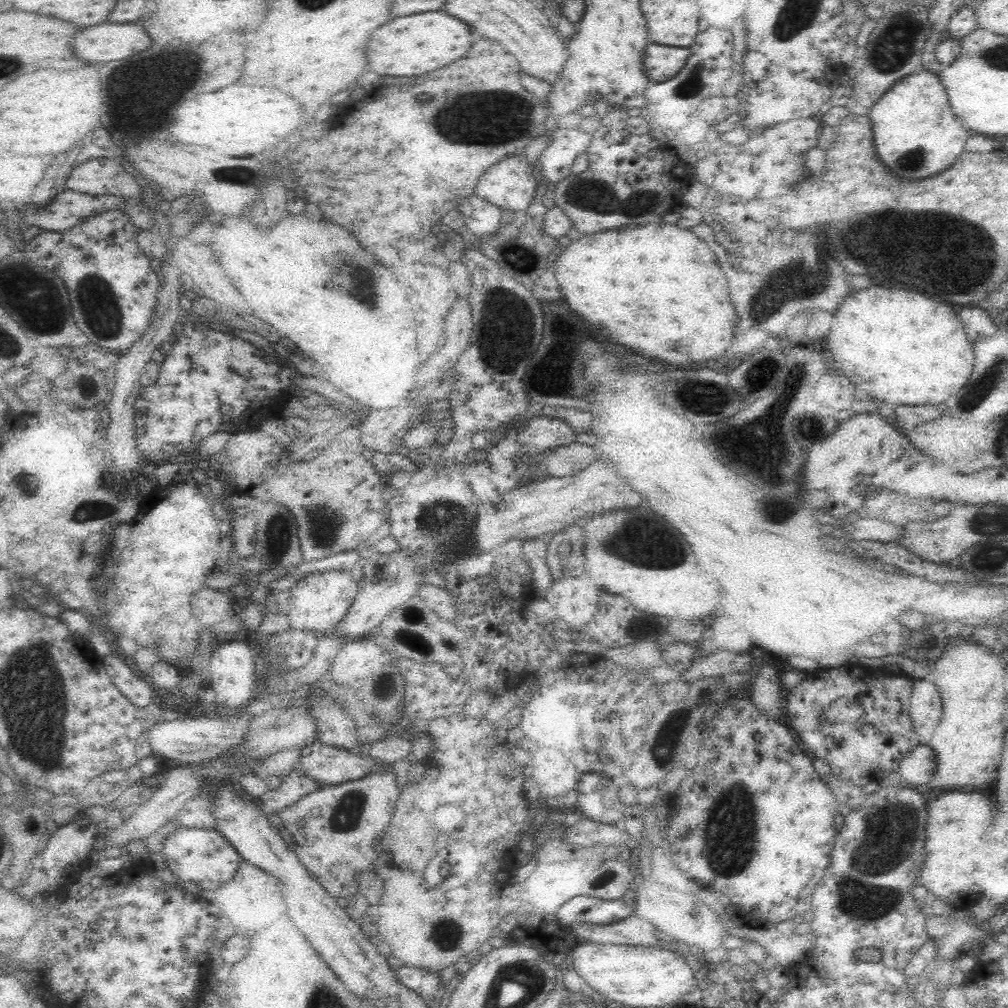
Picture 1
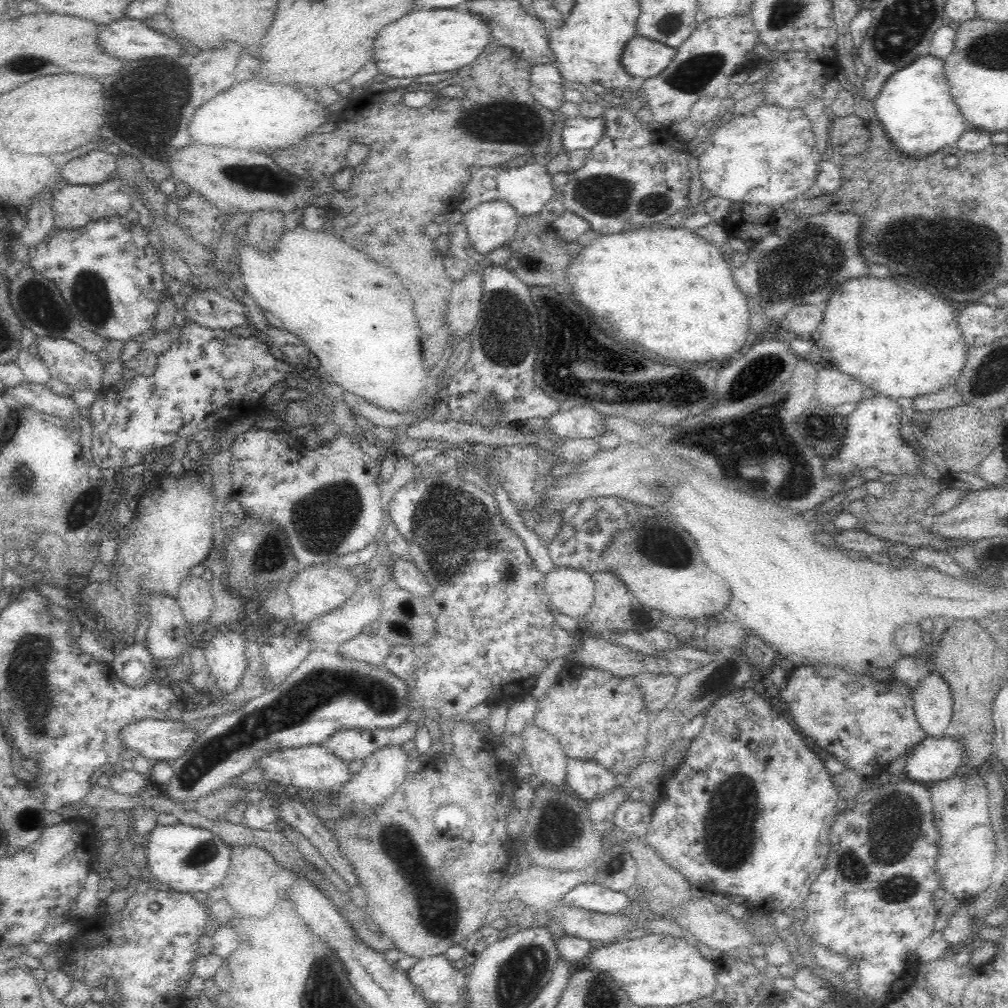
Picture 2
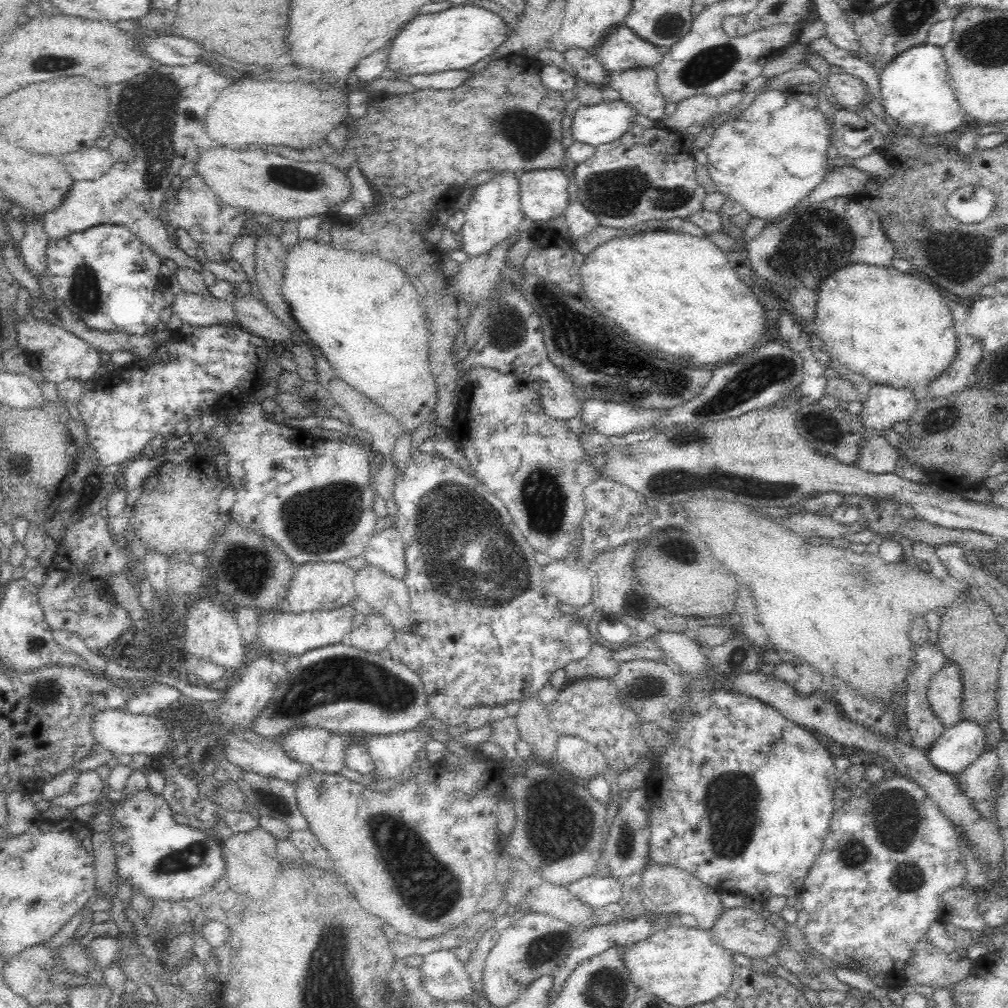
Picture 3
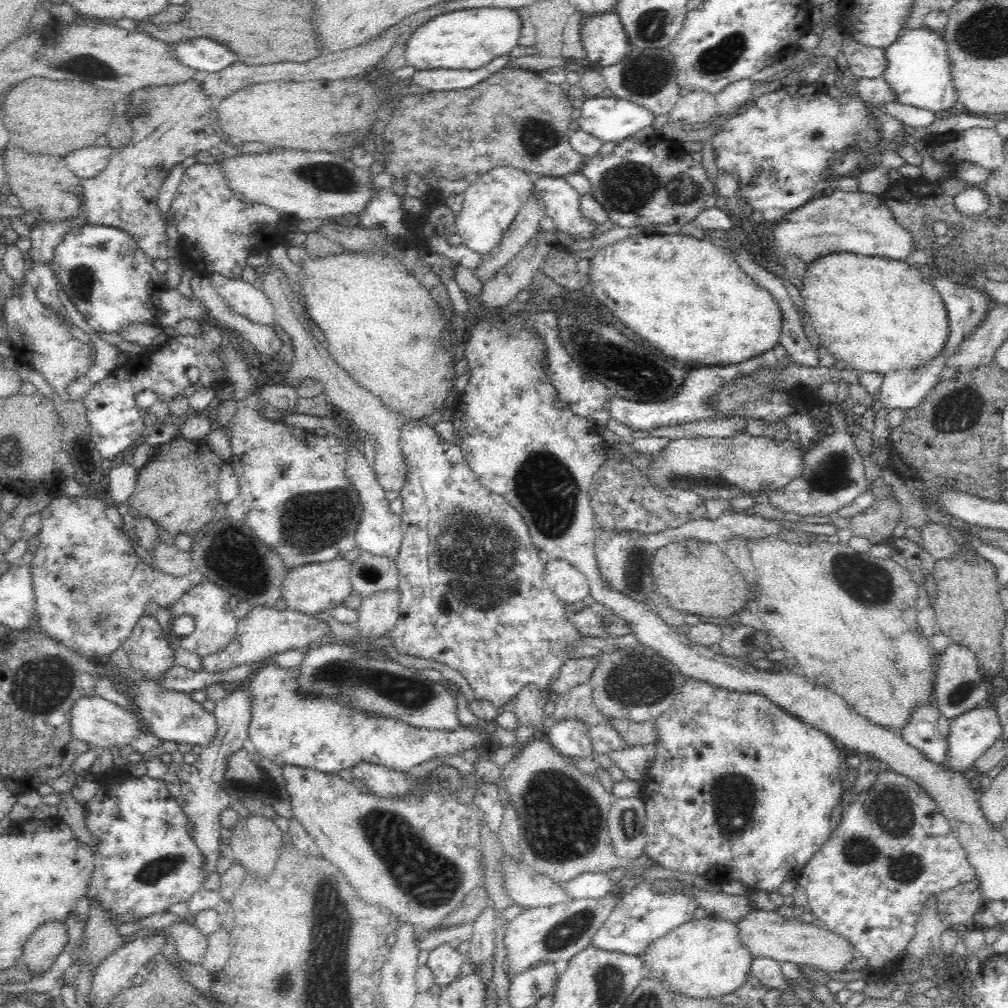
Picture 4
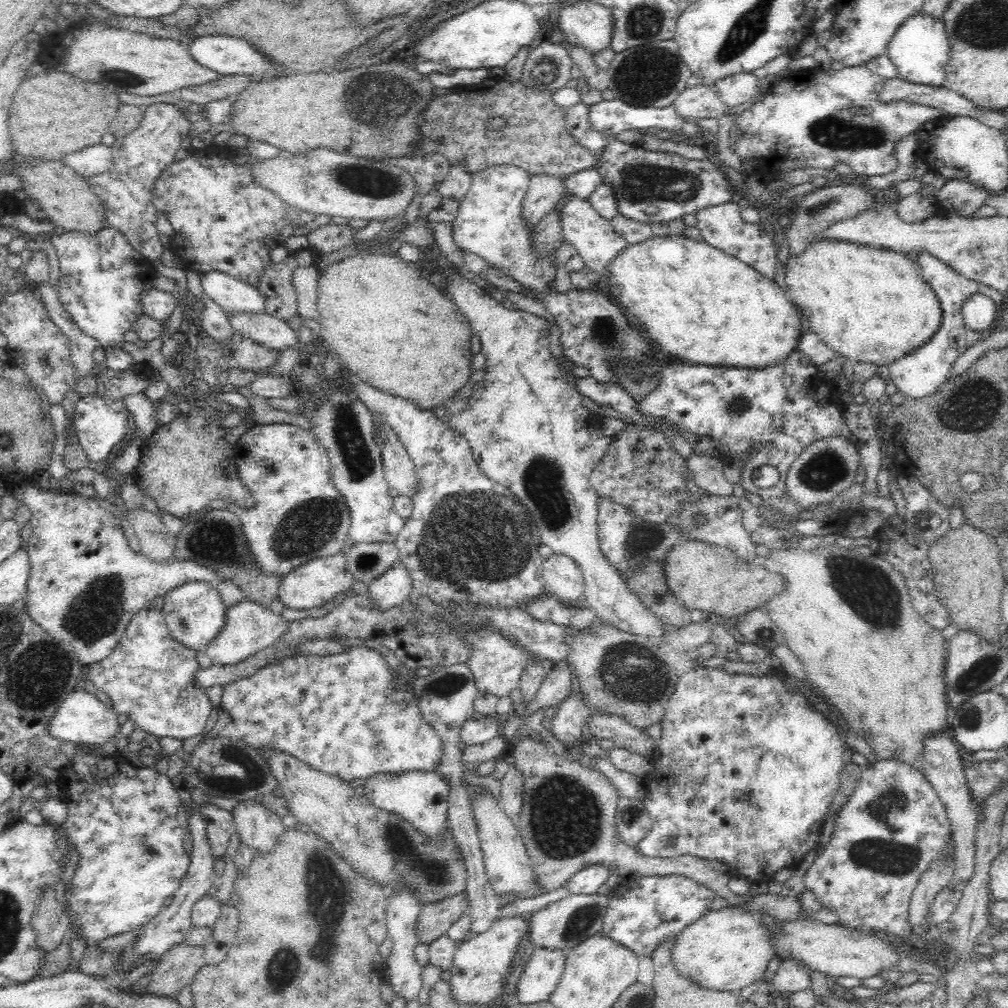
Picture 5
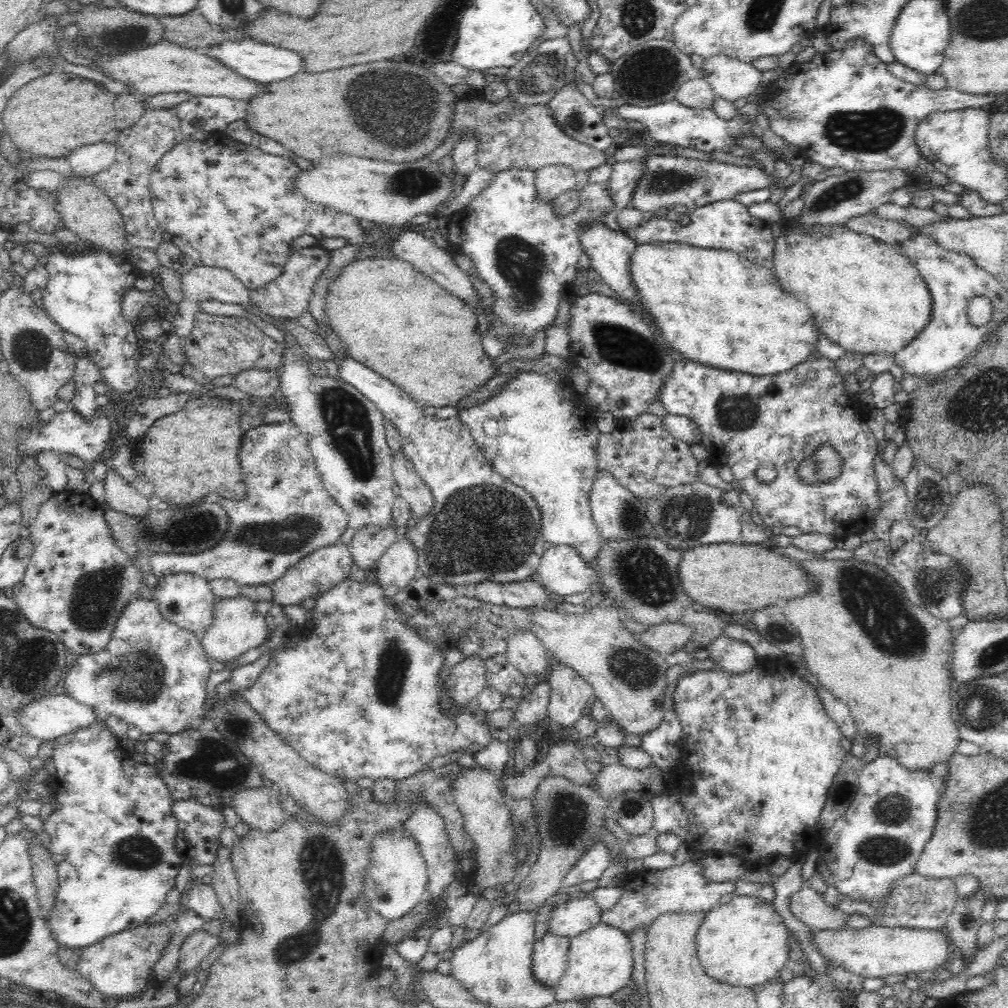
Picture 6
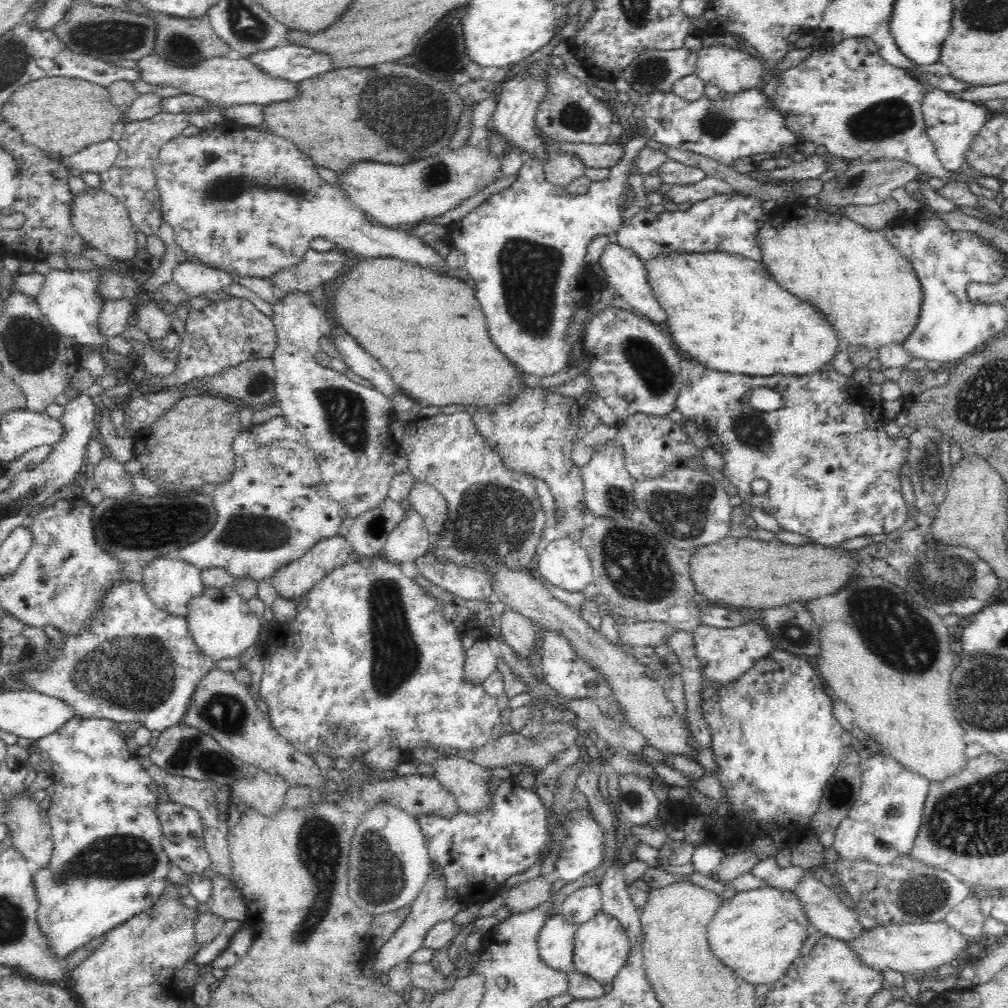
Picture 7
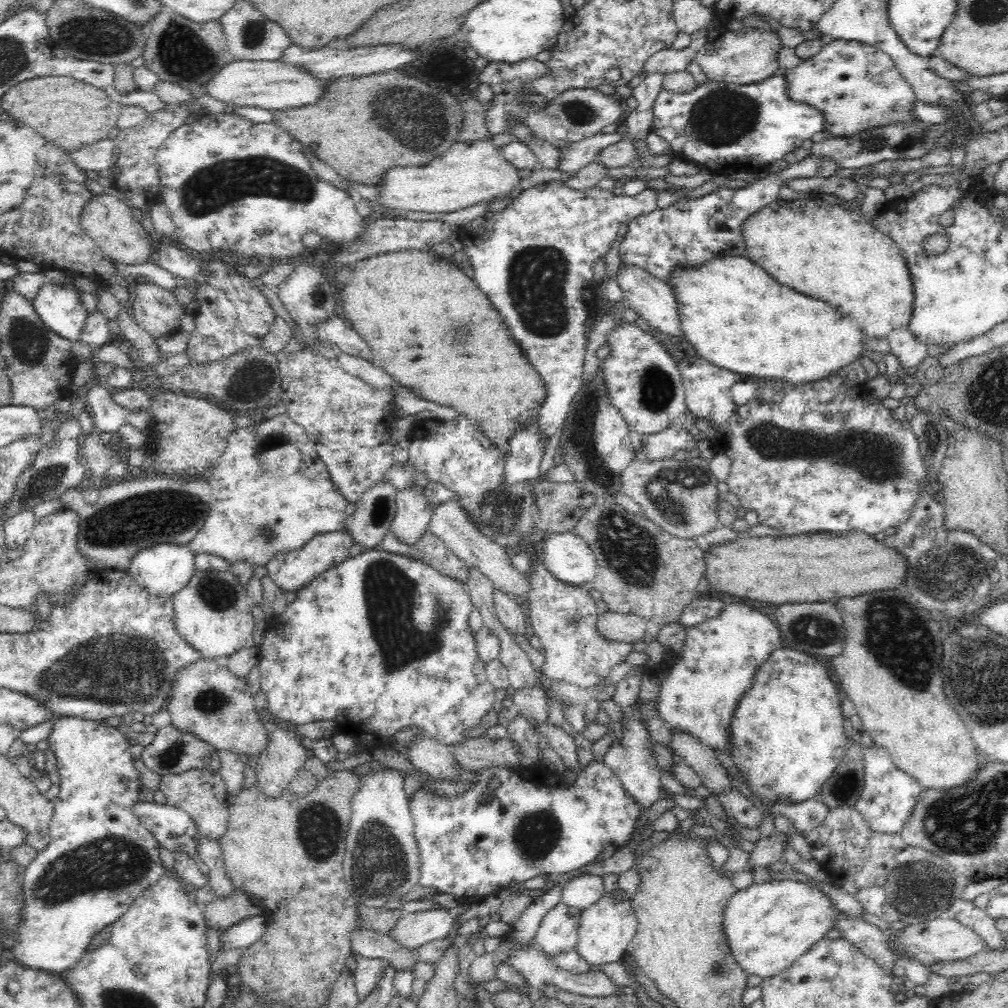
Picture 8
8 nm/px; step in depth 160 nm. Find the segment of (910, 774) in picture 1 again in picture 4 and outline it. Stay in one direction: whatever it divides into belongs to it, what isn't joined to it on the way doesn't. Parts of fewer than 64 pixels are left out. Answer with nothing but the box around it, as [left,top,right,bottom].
[946,709,1001,773]

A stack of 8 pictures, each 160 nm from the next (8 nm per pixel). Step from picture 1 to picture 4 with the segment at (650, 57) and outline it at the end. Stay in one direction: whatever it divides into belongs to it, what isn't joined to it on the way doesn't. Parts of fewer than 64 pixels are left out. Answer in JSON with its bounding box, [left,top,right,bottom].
[579,11,634,69]

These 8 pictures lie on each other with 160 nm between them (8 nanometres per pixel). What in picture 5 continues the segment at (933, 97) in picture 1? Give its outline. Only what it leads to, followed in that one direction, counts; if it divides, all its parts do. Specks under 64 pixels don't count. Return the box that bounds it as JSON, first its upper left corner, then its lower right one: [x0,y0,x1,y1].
[885,13,950,87]

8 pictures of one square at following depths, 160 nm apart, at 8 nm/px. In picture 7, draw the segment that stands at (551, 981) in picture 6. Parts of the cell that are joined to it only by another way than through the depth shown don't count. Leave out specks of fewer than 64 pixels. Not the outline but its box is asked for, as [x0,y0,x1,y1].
[537,915,578,973]

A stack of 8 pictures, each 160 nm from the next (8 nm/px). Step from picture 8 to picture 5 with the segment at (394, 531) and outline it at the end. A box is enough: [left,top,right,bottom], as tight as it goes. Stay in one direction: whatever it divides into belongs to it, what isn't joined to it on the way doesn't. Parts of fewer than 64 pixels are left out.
[366,562,412,611]

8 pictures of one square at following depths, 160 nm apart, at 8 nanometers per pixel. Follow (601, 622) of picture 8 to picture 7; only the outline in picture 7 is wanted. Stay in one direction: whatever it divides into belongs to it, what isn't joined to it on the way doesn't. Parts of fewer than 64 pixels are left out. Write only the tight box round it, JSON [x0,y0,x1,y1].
[616,621,676,649]

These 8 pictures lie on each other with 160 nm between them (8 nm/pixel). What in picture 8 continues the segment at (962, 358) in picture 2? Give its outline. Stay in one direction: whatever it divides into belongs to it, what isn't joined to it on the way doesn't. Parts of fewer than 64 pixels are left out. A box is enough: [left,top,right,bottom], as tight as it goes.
[742,197,915,339]

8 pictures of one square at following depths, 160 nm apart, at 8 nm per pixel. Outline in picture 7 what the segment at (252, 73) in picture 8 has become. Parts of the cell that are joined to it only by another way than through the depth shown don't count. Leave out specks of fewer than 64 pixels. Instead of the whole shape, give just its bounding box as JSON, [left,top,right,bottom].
[134,52,296,108]

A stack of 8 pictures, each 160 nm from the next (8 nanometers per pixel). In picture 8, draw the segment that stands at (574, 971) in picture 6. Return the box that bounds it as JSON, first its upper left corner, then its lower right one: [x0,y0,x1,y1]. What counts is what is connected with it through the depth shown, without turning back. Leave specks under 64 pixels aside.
[575,890,636,966]

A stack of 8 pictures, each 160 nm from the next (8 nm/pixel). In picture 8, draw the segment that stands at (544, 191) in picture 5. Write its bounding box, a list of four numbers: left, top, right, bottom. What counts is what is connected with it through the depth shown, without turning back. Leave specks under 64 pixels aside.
[557,130,623,174]

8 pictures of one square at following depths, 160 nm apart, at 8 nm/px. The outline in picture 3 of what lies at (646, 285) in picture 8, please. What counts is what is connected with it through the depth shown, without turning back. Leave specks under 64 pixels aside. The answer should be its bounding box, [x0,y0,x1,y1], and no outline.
[514,168,571,222]

